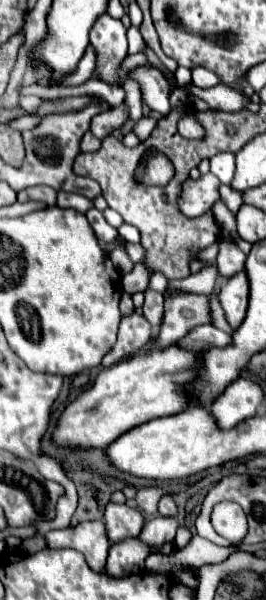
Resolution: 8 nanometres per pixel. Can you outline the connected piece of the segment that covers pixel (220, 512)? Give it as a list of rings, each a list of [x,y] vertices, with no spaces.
[[[221,502],[221,504],[217,504],[213,508],[211,522],[213,522],[213,528],[217,530],[217,534],[227,538],[231,542],[231,546],[239,546],[239,542],[247,534],[245,512],[235,502]]]

